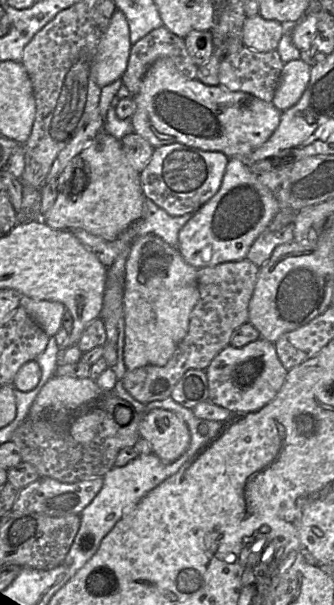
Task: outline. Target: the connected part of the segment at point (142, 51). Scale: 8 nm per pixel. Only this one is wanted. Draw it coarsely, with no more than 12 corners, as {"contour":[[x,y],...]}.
{"contour":[[165,25],[132,45],[121,77],[135,96],[150,66],[169,58],[188,79],[199,67]]}

